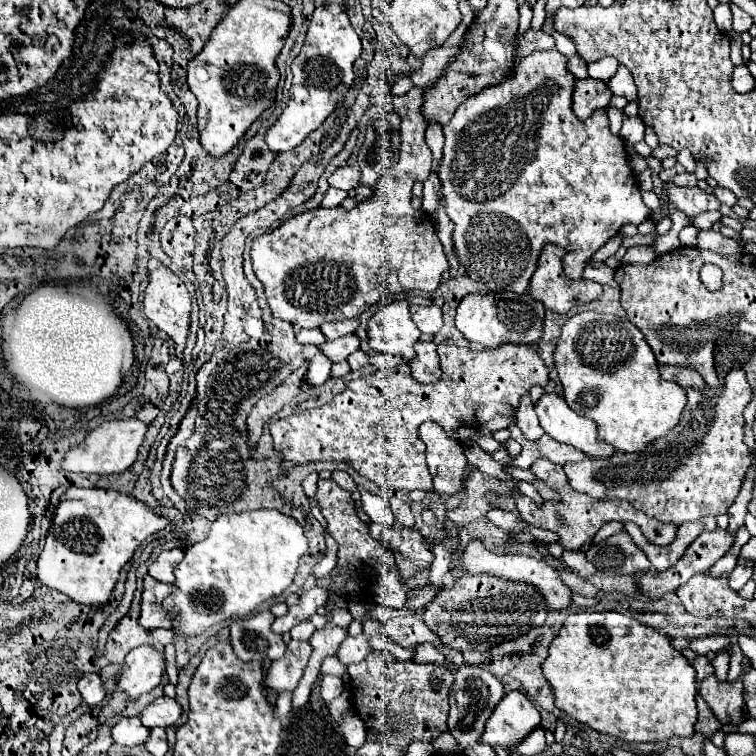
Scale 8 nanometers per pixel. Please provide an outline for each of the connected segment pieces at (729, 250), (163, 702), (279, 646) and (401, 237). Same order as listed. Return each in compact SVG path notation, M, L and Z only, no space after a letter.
M708 230L708 232L700 232L698 236L698 248L702 250L712 250L712 252L718 252L718 254L742 254L744 252L744 244L732 240L732 238L726 238L722 236L720 232L714 232L714 230Z
M160 696L142 710L140 720L146 728L154 728L154 726L168 728L168 726L176 724L180 716L182 716L182 706L178 704L178 700L168 698L168 696Z
M264 610L256 612L250 618L238 618L230 624L230 644L240 660L274 662L286 652L282 636L270 630L272 622L274 616L268 610Z
M414 86L408 94L404 96L394 96L394 112L398 112L402 124L400 124L400 134L402 134L402 144L400 144L400 162L396 166L392 166L390 170L386 170L386 174L382 176L382 180L378 182L378 188L374 192L374 196L366 202L360 202L356 204L356 208L352 210L344 210L342 206L338 208L314 208L314 210L306 210L302 214L296 214L292 218L288 218L284 224L280 224L276 230L268 232L268 234L262 234L258 236L254 242L252 242L252 266L254 266L254 274L256 278L264 284L264 292L266 292L266 300L268 300L268 306L272 310L272 316L280 318L280 320L286 320L286 322L292 322L294 326L300 326L300 328L320 328L324 322L336 322L336 320L346 320L346 318L358 318L364 310L372 308L378 304L376 311L388 304L394 302L394 300L404 300L408 302L408 297L411 295L423 294L427 295L430 292L434 292L442 280L442 274L450 268L448 266L448 260L446 260L446 254L444 254L444 248L442 248L442 242L438 240L436 236L436 230L428 214L422 212L422 210L414 210L410 206L410 198L412 198L412 186L416 180L426 180L430 170L432 170L432 152L424 140L424 130L426 130L426 118L422 114L422 92L424 88L418 88Z

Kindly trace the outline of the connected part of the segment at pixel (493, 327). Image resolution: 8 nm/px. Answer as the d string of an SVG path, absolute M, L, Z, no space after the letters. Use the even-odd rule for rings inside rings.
M496 292L496 294L468 294L456 308L456 328L464 338L482 348L496 348L506 342L538 344L542 338L544 306L530 298L530 294Z

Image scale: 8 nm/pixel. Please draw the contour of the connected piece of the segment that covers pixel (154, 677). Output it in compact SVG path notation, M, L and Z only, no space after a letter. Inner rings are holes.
M150 646L136 648L126 656L124 666L118 672L116 688L122 690L128 700L136 700L158 686L164 670L166 660L160 652Z

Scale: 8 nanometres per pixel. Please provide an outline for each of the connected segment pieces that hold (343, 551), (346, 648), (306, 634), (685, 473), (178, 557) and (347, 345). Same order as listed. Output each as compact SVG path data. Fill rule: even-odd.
M318 480L316 502L320 504L322 514L326 518L328 534L338 544L338 564L336 564L334 570L344 570L344 568L350 570L350 578L346 580L346 584L342 588L342 594L352 602L372 602L374 596L370 596L370 594L374 594L376 576L370 576L370 570L382 568L386 572L398 572L398 568L396 568L398 554L390 546L386 546L386 542L382 542L382 538L372 538L370 536L368 526L356 516L352 494L342 490L336 482Z
M364 634L360 636L354 636L354 638L346 638L342 644L340 644L340 650L338 650L338 660L344 664L344 668L348 668L350 664L358 664L362 662L366 656L370 654L370 646L368 646L368 640Z
M304 620L302 624L298 624L298 626L294 626L290 630L290 634L292 634L294 640L308 640L312 636L312 632L316 632L316 630L314 630L314 626L308 620Z
M734 368L726 374L722 386L718 388L704 386L702 390L686 388L686 394L688 394L688 404L682 412L680 422L668 432L668 436L650 442L640 452L632 452L632 454L616 452L610 458L586 458L578 464L566 464L564 472L570 480L570 486L594 498L628 500L636 510L644 512L646 516L652 516L660 522L672 522L678 526L704 516L726 514L736 494L740 492L748 466L752 464L750 450L742 442L742 426L744 426L742 410L752 398L752 388L746 380L746 372L742 368L740 370Z
M184 548L166 550L166 552L162 552L162 554L158 556L156 562L150 564L148 574L154 576L154 578L160 580L160 582L174 582L174 580L176 580L174 572L176 572L178 564L182 562L182 558L184 558Z
M350 334L346 338L336 338L336 340L328 340L320 346L322 354L326 354L332 362L344 362L352 352L356 352L360 346L360 340L356 338L356 334Z

